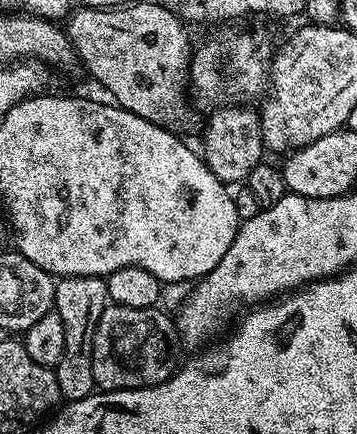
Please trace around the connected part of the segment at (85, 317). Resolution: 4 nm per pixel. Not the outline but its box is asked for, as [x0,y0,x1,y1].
[53,276,110,403]

